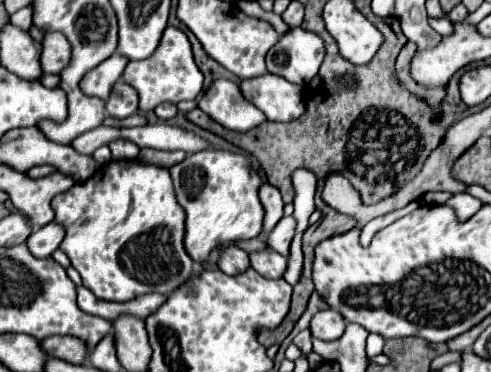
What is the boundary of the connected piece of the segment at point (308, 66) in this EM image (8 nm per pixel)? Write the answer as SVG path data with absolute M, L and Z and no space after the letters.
M291 28L265 56L267 70L293 84L311 82L323 62L323 40L303 28Z

